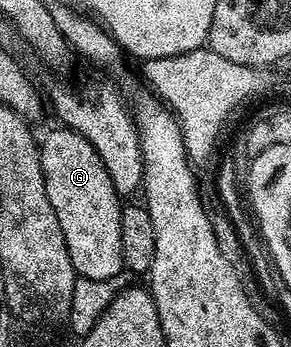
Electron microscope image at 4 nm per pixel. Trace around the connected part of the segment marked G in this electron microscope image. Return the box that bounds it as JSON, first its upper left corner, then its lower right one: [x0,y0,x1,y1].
[39,127,125,280]

